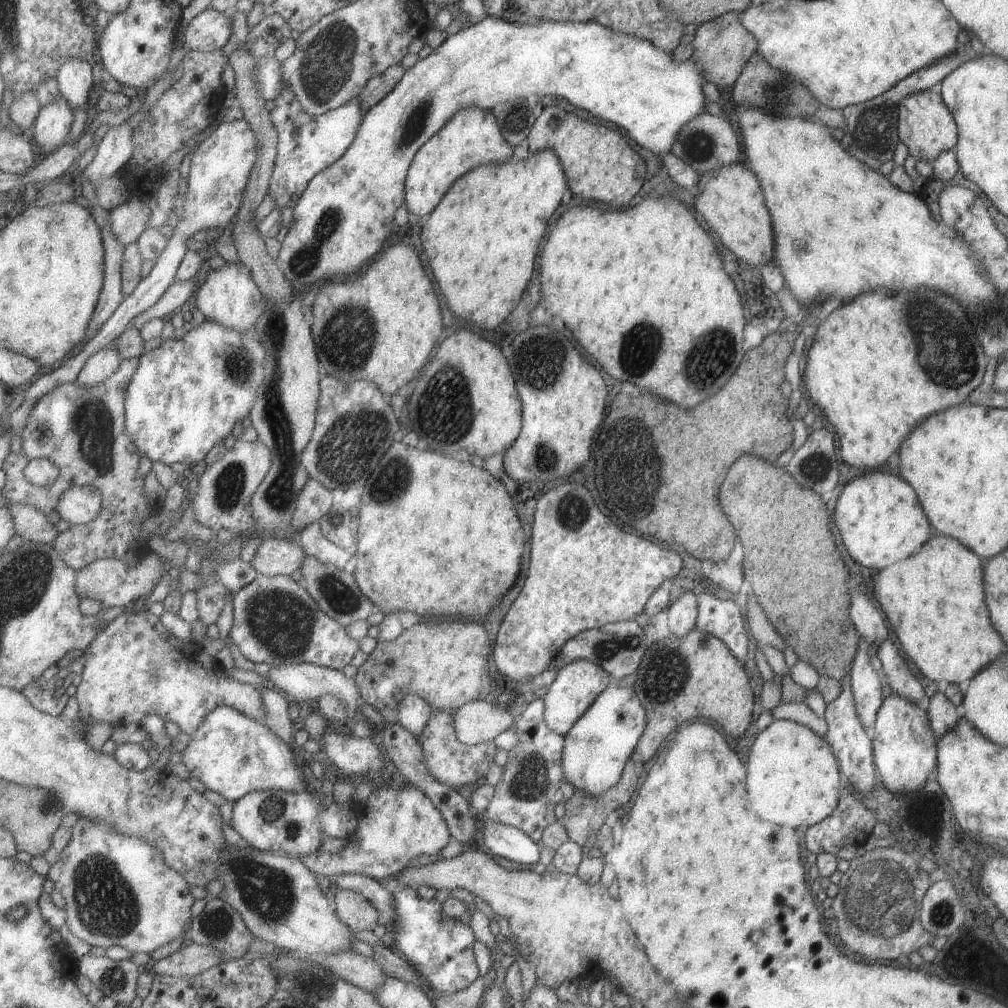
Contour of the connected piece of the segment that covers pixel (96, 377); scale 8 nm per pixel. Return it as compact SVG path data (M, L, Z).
M111 342L101 352L89 358L77 382L83 386L97 386L110 379L119 370L122 362L121 354L116 352L115 348L117 348L115 342Z

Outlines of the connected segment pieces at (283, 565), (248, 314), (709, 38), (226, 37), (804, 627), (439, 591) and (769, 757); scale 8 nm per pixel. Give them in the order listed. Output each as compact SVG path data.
M274 538L262 541L251 561L261 575L291 576L303 566L305 552L297 542Z
M225 261L221 268L208 270L206 275L203 284L197 290L196 298L196 306L202 311L206 320L219 322L225 328L233 328L239 332L247 332L253 324L258 323L267 310L268 300L253 278L253 272L245 263Z
M733 11L697 25L690 43L693 49L690 59L705 78L705 83L725 86L727 90L734 85L749 56L756 52L754 36L739 24L738 15Z
M214 7L198 14L182 30L183 44L191 52L211 53L222 50L233 36L230 16Z
M751 454L739 456L729 466L719 492L723 514L729 518L739 542L743 544L743 578L751 584L761 608L765 608L769 624L798 658L815 668L819 677L842 681L851 672L851 660L855 658L860 636L849 618L847 569L841 559L837 560L839 552L835 548L833 534L829 530L829 516L821 500L825 498L799 486L783 467L776 467L774 463Z
M395 442L393 448L381 458L379 468L369 478L369 484L377 486L367 486L363 492L363 508L361 508L361 530L359 530L359 544L357 550L357 565L353 572L363 594L376 604L377 609L386 613L395 613L395 610L411 610L421 616L483 616L489 614L493 606L497 606L503 596L511 590L511 586L517 582L521 574L521 558L525 554L525 532L523 524L517 516L515 504L511 494L507 492L504 482L497 480L489 470L481 470L473 466L471 462L461 462L455 458L447 458L437 452L429 450L419 450L415 446L407 446L403 442Z
M773 719L762 731L758 731L748 750L745 788L749 806L759 818L789 828L807 828L829 816L838 805L839 768L830 746L824 737L815 734L802 724L787 719Z

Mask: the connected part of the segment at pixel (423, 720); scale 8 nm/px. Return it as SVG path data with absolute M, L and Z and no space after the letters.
M408 694L399 703L400 725L410 731L417 739L423 736L427 724L433 718L433 710L426 700L417 694Z

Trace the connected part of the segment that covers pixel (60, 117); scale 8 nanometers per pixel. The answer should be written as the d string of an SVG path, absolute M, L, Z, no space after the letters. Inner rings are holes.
M64 96L42 107L31 134L46 155L59 150L65 146L63 142L69 140L67 134L73 126L73 111Z

